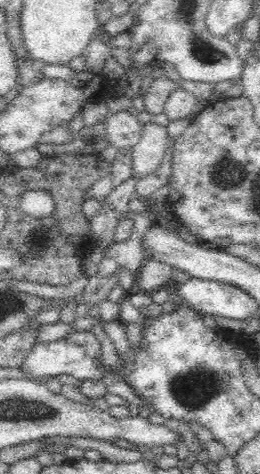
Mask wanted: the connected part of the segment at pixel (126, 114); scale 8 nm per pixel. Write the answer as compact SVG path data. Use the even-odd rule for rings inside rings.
M119 111L109 114L105 120L105 139L113 147L133 148L141 134L142 124L135 111Z

